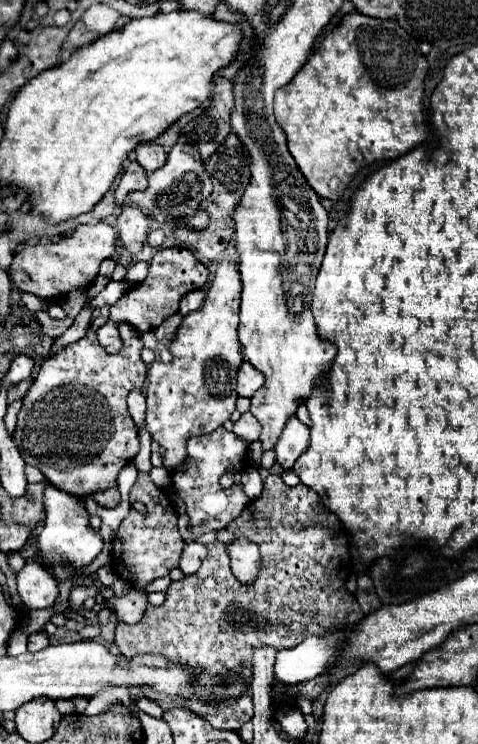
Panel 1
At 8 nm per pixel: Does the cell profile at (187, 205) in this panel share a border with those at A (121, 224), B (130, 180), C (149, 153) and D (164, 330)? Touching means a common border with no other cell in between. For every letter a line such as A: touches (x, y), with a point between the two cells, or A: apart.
A: touches (140, 209)
B: touches (138, 190)
C: touches (160, 166)
D: apart

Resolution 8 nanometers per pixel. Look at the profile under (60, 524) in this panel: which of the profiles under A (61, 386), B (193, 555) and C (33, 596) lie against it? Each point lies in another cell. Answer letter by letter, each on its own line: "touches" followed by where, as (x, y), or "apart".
A: touches (64, 491)
B: apart
C: touches (46, 570)

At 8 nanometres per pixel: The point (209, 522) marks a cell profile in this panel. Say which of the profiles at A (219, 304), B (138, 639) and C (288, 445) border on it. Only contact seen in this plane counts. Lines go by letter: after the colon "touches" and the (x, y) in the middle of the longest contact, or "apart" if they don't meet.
A: touches (186, 444)
B: touches (236, 518)
C: apart

